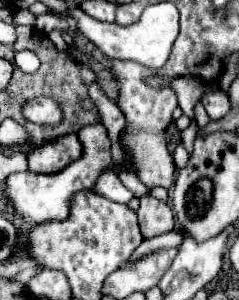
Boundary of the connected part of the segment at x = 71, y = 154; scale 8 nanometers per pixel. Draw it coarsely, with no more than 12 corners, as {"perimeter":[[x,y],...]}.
{"perimeter":[[77,134],[27,152],[29,170],[57,174],[83,156]]}

